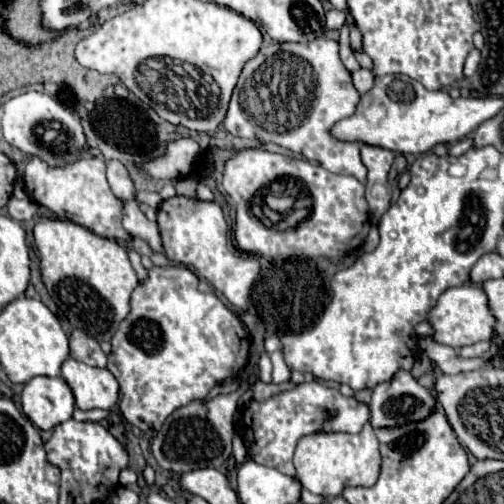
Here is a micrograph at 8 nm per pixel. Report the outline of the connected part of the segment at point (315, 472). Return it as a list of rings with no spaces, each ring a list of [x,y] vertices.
[[[367,423],[361,433],[313,433],[299,441],[293,457],[297,479],[311,493],[323,495],[327,499],[337,497],[345,487],[373,487],[381,473],[381,453],[379,441],[373,427]]]

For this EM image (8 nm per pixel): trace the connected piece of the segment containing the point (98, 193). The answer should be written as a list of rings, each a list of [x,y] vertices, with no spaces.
[[[31,157],[25,165],[23,179],[25,179],[25,187],[29,195],[39,205],[47,207],[55,217],[63,217],[73,223],[79,223],[101,237],[125,241],[131,237],[121,225],[125,203],[113,195],[105,177],[105,169],[107,167],[103,159],[97,159],[97,157],[81,157],[61,167],[51,167],[43,159]]]

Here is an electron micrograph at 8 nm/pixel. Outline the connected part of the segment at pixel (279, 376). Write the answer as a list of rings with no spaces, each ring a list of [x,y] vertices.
[[[273,353],[271,363],[273,363],[273,383],[285,383],[291,379],[291,369],[287,369],[281,353]]]

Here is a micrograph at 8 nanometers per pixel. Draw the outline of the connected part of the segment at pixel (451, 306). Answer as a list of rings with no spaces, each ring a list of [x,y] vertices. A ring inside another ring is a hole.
[[[451,287],[447,289],[433,311],[429,313],[429,319],[435,327],[433,339],[439,343],[445,343],[449,347],[461,349],[465,345],[473,345],[477,341],[491,341],[493,333],[497,331],[497,319],[489,307],[489,299],[483,289],[479,287]]]

